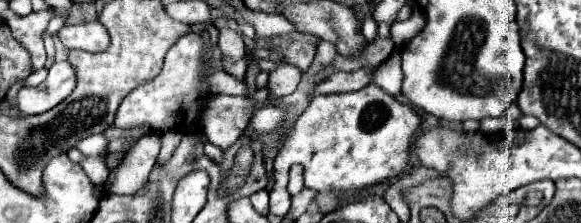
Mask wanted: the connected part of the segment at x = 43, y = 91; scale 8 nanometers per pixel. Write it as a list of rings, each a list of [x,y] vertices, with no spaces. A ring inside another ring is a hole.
[[[54,62],[48,78],[36,88],[22,88],[18,92],[18,110],[24,116],[42,114],[60,104],[76,86],[76,70],[70,62]]]

